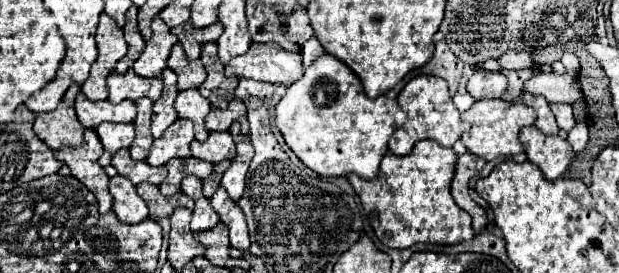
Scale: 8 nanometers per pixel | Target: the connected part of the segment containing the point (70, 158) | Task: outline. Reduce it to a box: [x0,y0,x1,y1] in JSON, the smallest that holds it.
[55,129,113,213]

